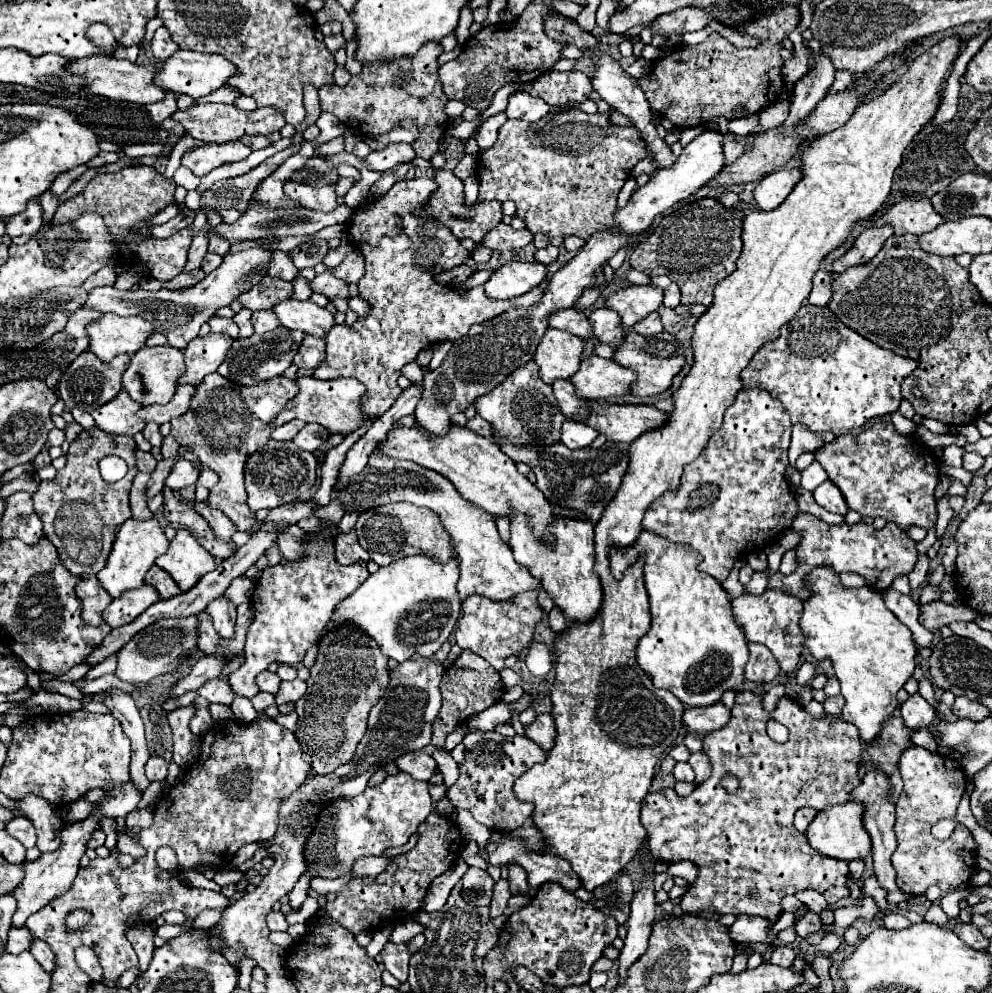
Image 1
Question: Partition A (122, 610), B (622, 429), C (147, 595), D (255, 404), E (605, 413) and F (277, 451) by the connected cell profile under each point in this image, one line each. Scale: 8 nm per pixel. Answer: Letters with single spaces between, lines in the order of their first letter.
A C
B E
D
F

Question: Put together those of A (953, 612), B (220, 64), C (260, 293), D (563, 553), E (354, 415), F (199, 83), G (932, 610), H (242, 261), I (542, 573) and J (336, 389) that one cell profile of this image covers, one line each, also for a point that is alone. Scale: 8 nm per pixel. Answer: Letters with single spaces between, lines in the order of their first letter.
A G
B F
C
D I
E J
H

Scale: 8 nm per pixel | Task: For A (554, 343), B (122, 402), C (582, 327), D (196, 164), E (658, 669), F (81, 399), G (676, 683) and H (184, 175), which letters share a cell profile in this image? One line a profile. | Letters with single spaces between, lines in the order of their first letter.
A
B
C
D
E G
F
H

